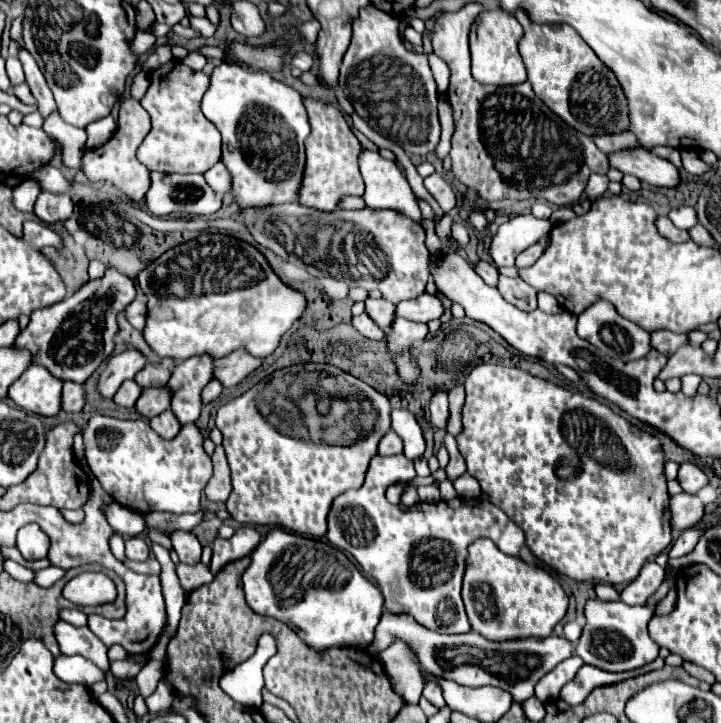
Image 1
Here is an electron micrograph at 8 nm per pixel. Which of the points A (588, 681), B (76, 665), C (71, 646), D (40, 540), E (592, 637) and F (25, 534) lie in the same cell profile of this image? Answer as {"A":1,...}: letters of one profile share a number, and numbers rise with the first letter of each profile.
{"A":1,"B":2,"C":3,"D":4,"E":5,"F":4}

